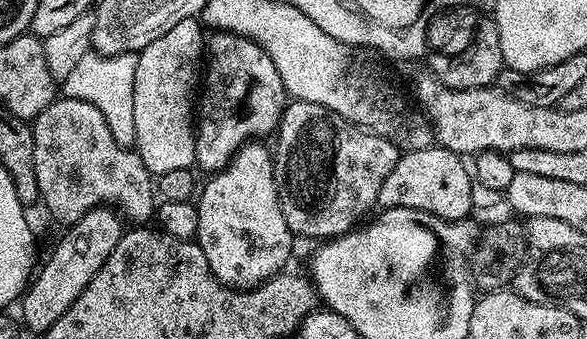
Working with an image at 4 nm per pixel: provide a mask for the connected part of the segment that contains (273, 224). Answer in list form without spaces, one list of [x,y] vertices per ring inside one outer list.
[[[259,140],[250,141],[233,155],[230,163],[220,172],[211,174],[207,178],[208,182],[203,182],[202,188],[198,193],[198,200],[195,202],[196,210],[198,211],[198,227],[196,228],[195,242],[202,247],[202,251],[206,255],[206,263],[210,267],[210,271],[224,285],[228,285],[232,289],[255,289],[257,285],[261,285],[263,281],[269,281],[271,277],[276,276],[285,268],[284,265],[288,260],[293,260],[292,243],[294,235],[290,231],[290,227],[286,223],[286,215],[282,215],[282,207],[278,199],[278,191],[276,190],[276,180],[274,179],[274,167],[272,166],[272,153]]]

